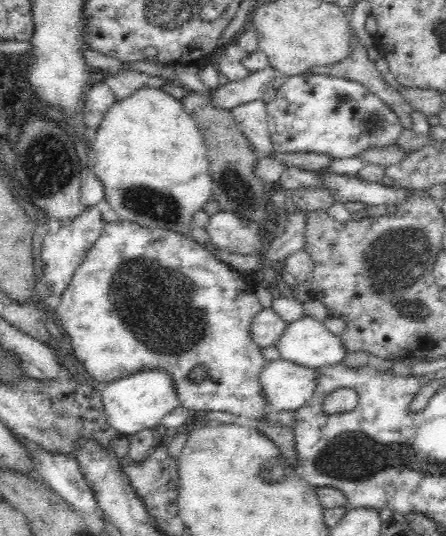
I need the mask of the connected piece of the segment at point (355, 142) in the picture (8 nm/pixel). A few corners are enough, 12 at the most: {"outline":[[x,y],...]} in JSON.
{"outline":[[290,76],[265,104],[273,151],[359,157],[400,118],[357,81]]}

